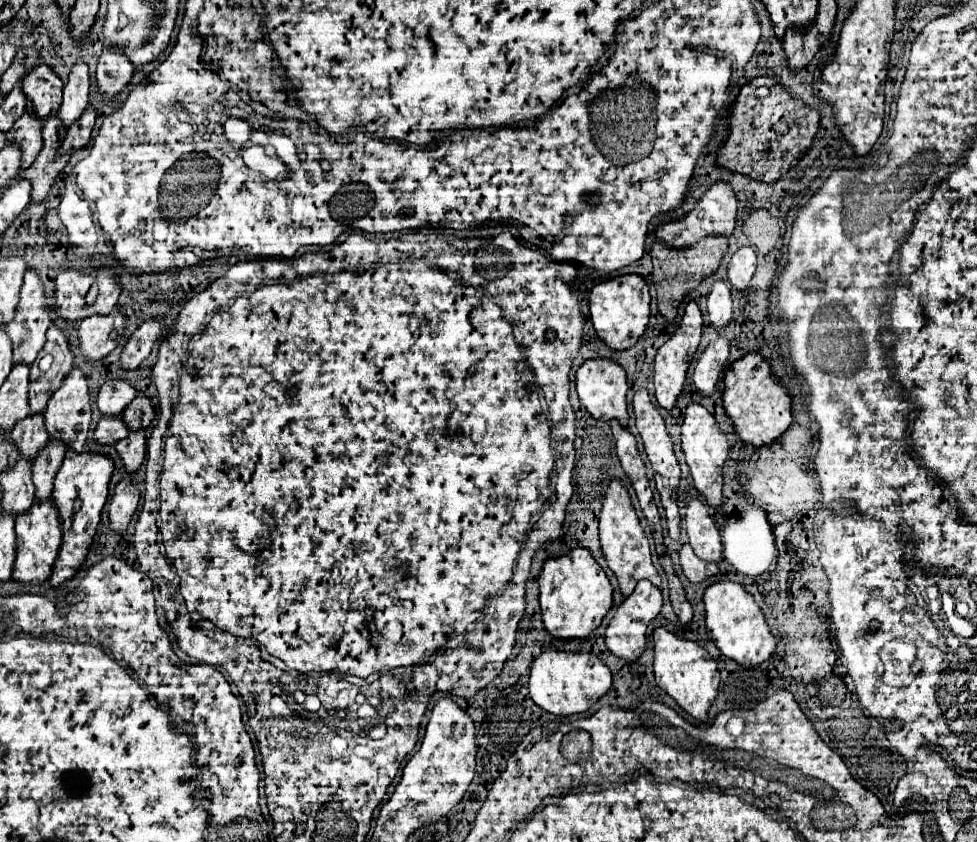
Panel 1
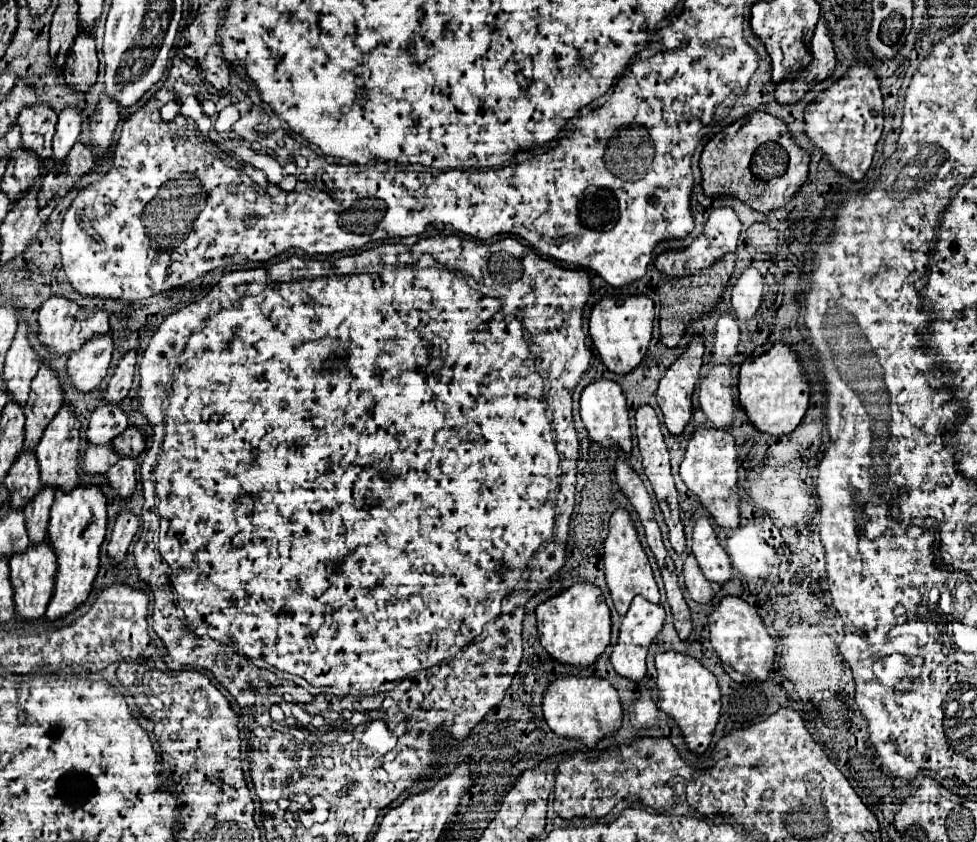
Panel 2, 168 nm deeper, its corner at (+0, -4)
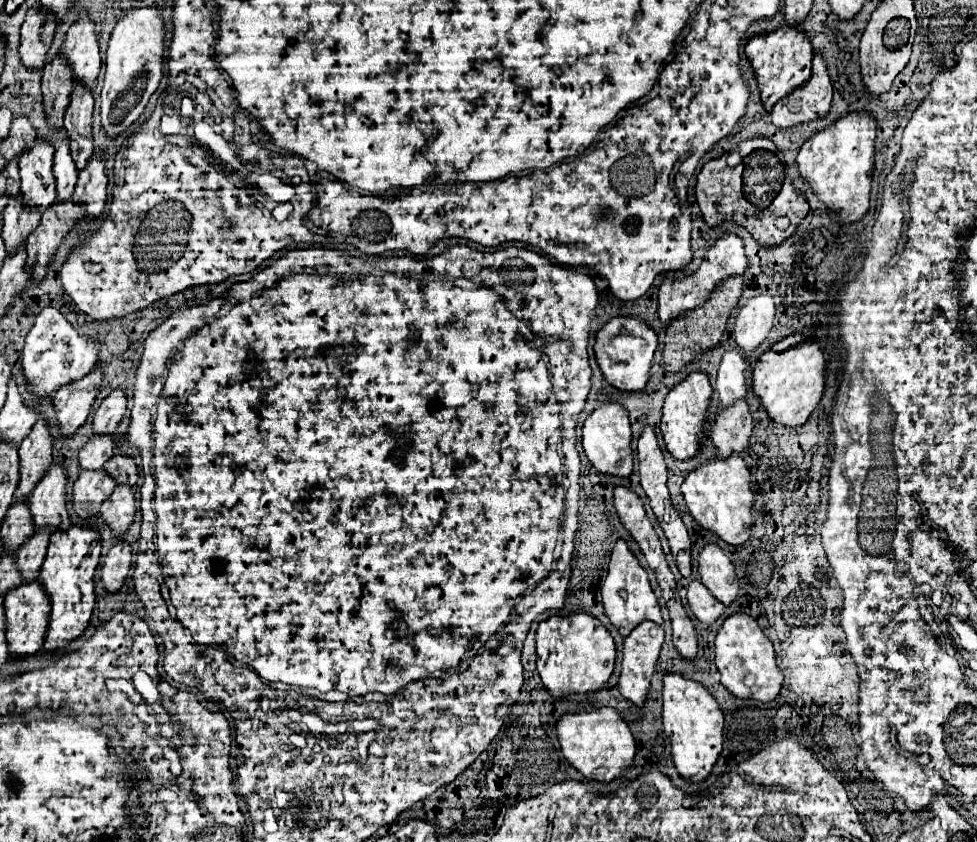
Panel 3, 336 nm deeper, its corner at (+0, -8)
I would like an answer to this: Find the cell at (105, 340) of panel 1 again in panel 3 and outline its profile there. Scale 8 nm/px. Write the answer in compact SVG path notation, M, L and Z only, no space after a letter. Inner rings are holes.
M91 371L81 381L69 383L53 395L53 407L57 411L57 427L63 437L73 437L93 407L103 381L101 371Z

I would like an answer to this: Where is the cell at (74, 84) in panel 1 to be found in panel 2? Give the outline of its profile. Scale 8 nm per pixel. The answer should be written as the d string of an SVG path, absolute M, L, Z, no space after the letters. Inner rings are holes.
M75 107L63 109L63 113L59 113L57 131L53 137L53 157L57 161L69 155L71 145L75 145L79 133L81 133L81 113Z

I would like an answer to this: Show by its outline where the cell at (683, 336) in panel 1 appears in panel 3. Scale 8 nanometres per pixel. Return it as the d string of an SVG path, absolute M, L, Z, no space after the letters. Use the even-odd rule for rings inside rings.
M691 373L687 381L673 387L665 399L663 407L663 419L661 419L661 433L665 441L665 449L679 461L691 459L699 453L701 445L697 437L703 433L703 425L707 421L707 407L711 401L713 387L709 383L709 377L705 373Z

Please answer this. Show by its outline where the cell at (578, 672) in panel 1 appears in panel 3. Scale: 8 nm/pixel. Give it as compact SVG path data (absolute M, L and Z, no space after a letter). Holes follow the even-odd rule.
M611 707L563 715L561 721L557 723L557 733L559 733L559 743L561 743L565 759L585 779L609 783L613 779L623 777L625 771L633 765L633 757L637 751L635 739L631 735L627 723Z

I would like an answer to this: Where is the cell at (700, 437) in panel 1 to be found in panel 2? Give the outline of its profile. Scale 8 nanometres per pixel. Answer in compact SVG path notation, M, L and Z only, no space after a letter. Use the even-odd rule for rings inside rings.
M697 427L691 435L685 459L681 463L681 479L697 495L697 499L707 507L717 525L737 527L739 525L739 495L737 495L737 451L735 441L729 431L715 427Z

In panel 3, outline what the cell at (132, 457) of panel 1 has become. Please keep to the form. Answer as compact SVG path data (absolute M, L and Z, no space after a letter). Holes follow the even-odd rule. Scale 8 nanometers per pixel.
M117 485L101 505L101 519L113 531L113 537L121 537L135 519L135 491L127 485Z

